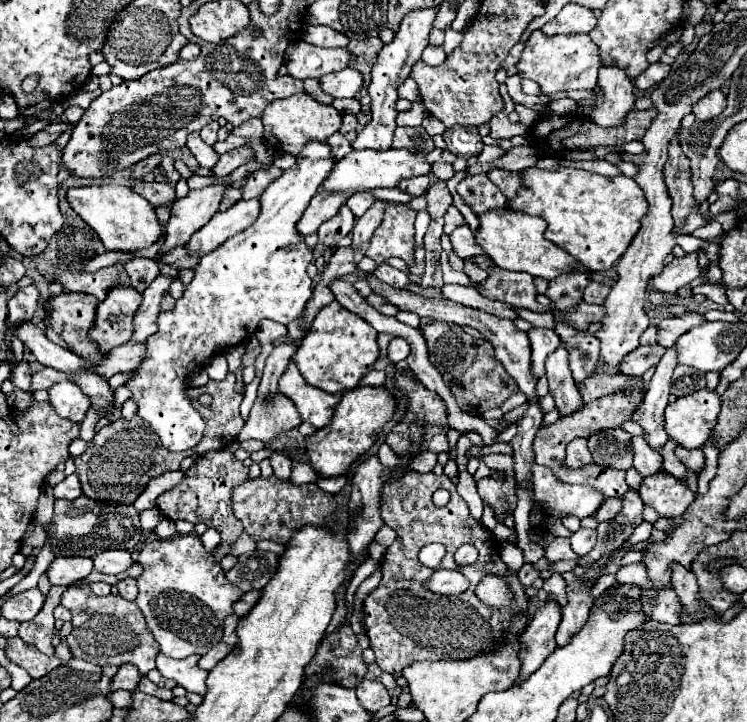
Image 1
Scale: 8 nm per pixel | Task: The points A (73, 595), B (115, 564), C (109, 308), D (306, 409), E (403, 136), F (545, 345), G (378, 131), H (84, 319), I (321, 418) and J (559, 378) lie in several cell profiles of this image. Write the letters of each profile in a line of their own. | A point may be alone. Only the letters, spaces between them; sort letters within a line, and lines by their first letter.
A
B
C
D I
E
F
G
H
J

